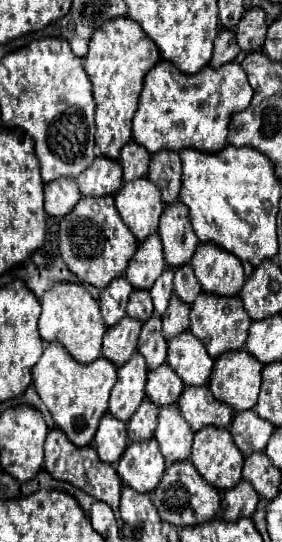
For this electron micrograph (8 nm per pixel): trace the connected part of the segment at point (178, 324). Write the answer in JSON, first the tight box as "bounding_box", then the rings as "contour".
{"bounding_box":[162,294,188,340],"contour":[[[174,294],[170,304],[168,304],[168,310],[164,312],[162,316],[162,332],[164,332],[164,338],[170,340],[182,332],[188,330],[188,304],[184,304],[182,300],[178,300],[178,296]]]}

